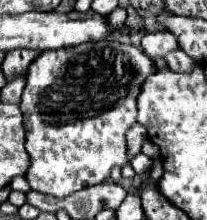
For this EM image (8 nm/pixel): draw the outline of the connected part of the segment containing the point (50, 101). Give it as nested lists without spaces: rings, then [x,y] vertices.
[[[117,40],[87,42],[73,50],[41,52],[27,68],[25,90],[21,98],[23,126],[27,134],[25,150],[29,154],[29,170],[25,174],[31,190],[51,194],[55,198],[71,196],[71,192],[105,182],[115,166],[123,168],[127,158],[127,130],[137,124],[135,108],[143,80],[155,72],[153,60],[133,44]]]

